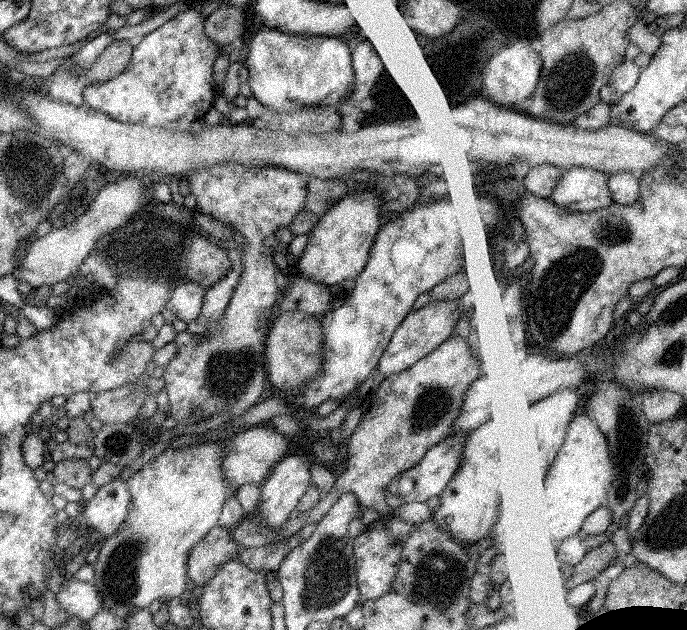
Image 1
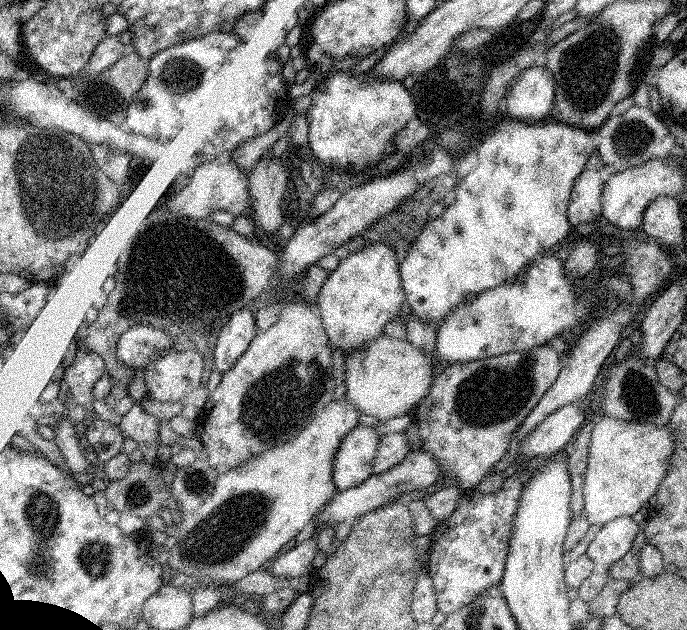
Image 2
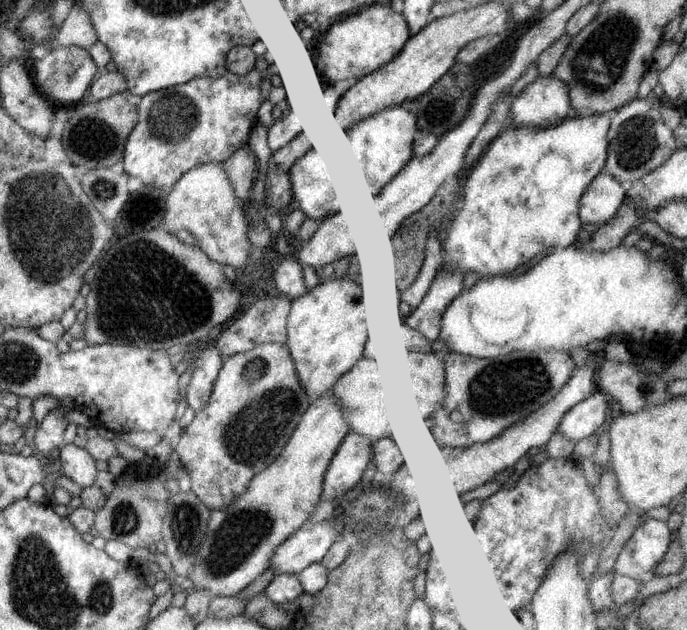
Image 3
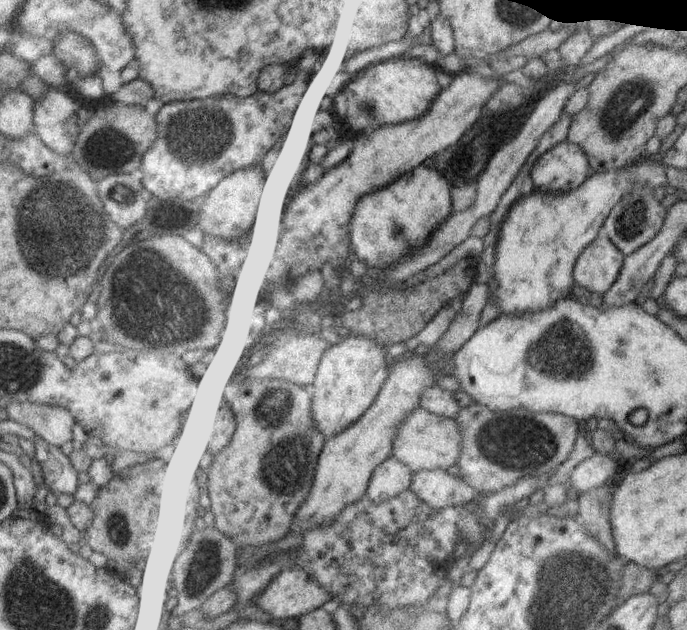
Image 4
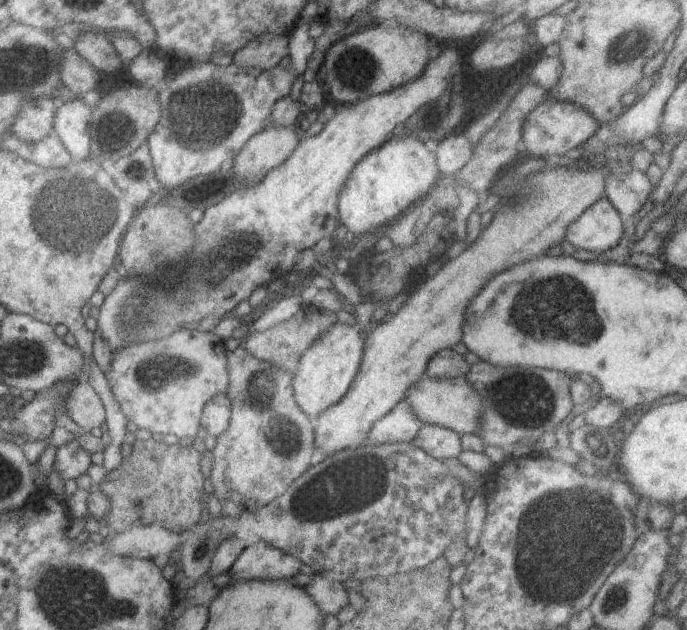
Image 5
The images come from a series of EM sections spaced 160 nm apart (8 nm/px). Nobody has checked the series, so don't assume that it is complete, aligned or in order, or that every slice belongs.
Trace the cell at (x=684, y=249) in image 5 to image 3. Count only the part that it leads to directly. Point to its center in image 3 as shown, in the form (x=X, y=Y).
(x=678, y=219)

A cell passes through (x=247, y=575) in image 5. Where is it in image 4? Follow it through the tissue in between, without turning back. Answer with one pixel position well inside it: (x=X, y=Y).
(x=295, y=594)

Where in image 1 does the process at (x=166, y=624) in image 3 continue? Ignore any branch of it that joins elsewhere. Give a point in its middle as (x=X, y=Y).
(x=79, y=599)

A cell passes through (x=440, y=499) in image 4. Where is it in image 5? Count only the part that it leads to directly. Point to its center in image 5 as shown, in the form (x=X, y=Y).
(x=441, y=443)

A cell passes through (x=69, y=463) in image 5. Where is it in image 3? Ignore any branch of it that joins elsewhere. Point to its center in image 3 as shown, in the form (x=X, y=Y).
(x=75, y=462)

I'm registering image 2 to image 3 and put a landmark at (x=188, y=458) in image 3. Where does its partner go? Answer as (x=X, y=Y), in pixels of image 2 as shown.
(x=210, y=435)

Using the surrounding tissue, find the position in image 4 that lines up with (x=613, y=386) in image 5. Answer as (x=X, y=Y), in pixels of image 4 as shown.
(x=621, y=434)

